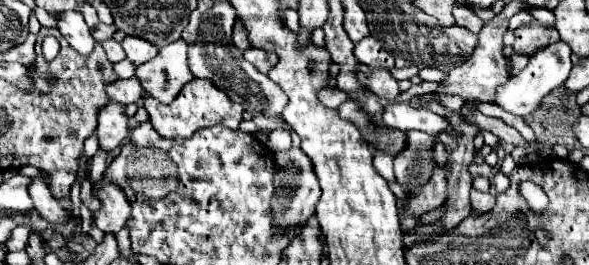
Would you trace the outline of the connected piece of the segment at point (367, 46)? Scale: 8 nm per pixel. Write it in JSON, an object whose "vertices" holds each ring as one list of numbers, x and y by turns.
{"vertices":[[365,37,365,41,359,41,355,45,355,57,371,69,395,69,393,55,387,53,375,37]]}

